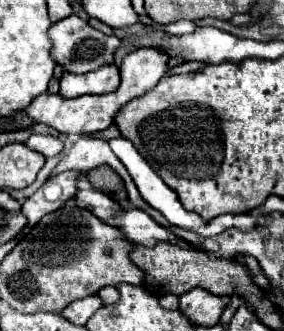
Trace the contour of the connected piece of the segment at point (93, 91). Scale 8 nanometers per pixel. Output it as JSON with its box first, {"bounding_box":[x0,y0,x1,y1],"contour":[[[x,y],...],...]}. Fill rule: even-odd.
{"bounding_box":[60,65,120,99],"contour":[[[102,65],[100,69],[84,75],[64,73],[60,79],[60,95],[64,99],[82,95],[102,95],[116,91],[120,85],[120,73],[116,65]]]}

